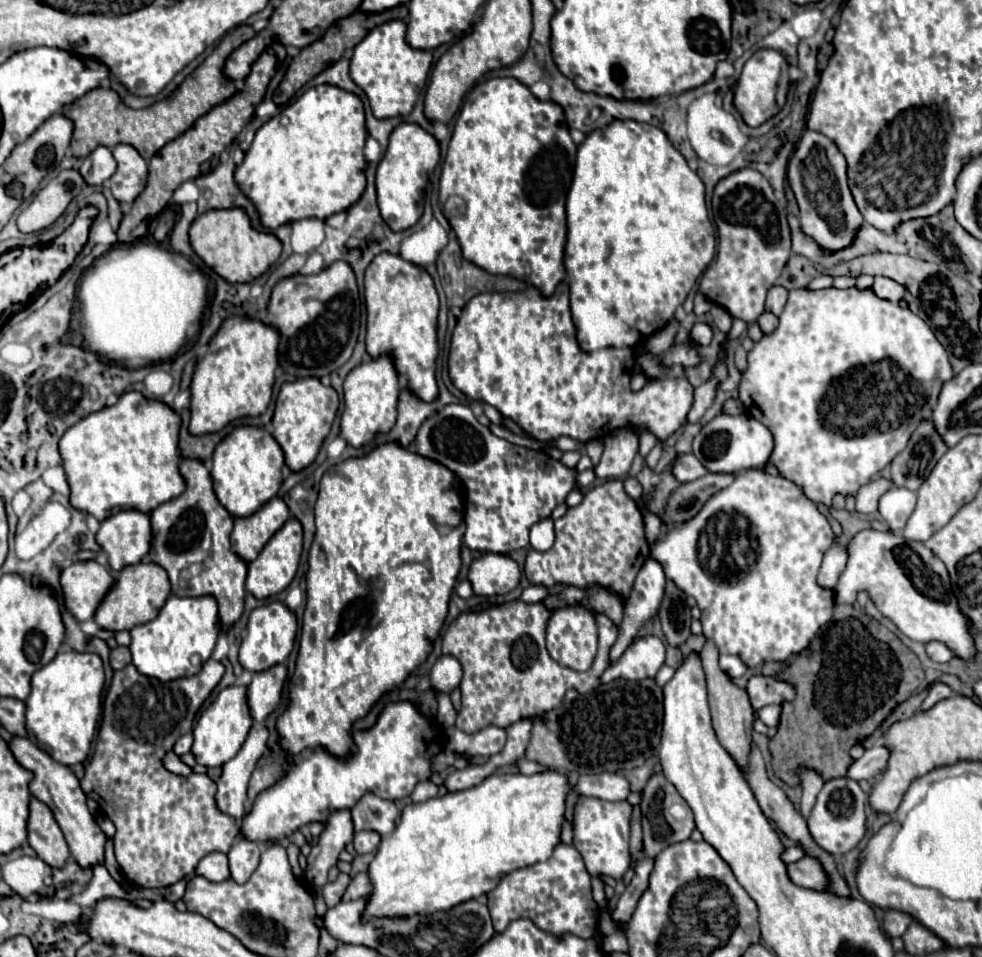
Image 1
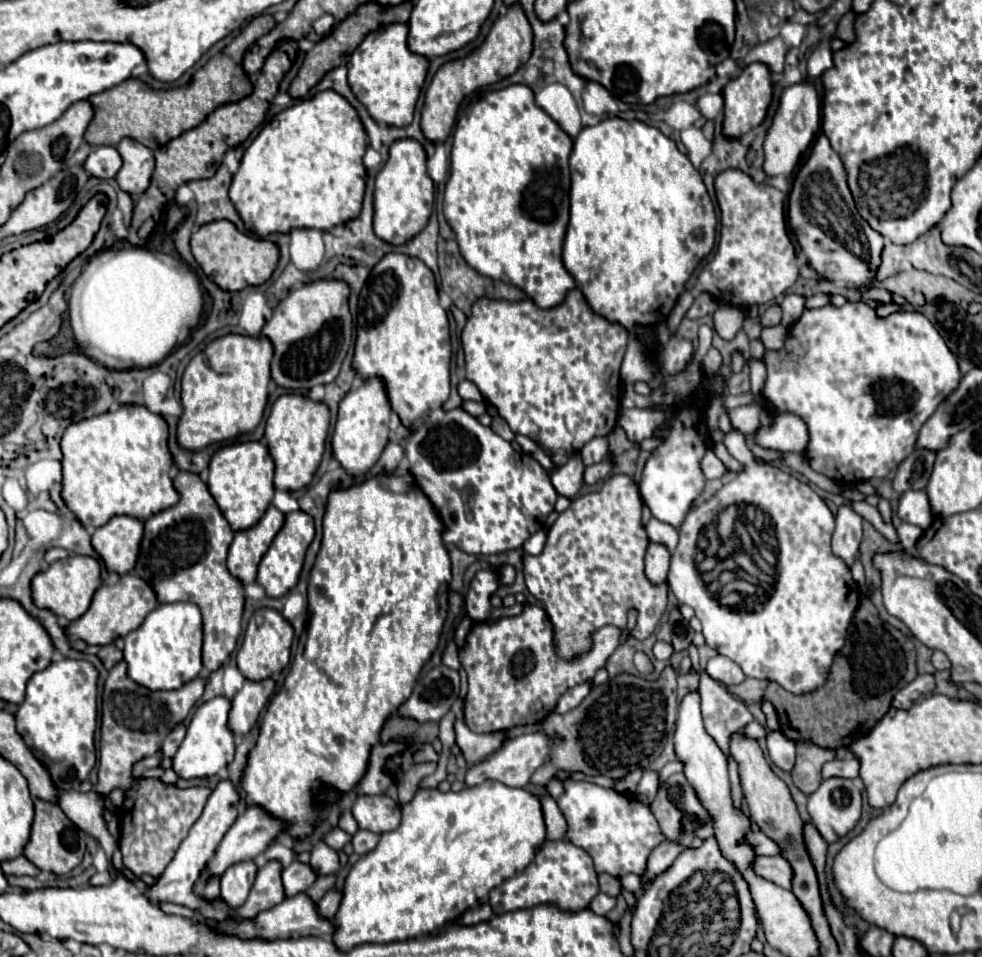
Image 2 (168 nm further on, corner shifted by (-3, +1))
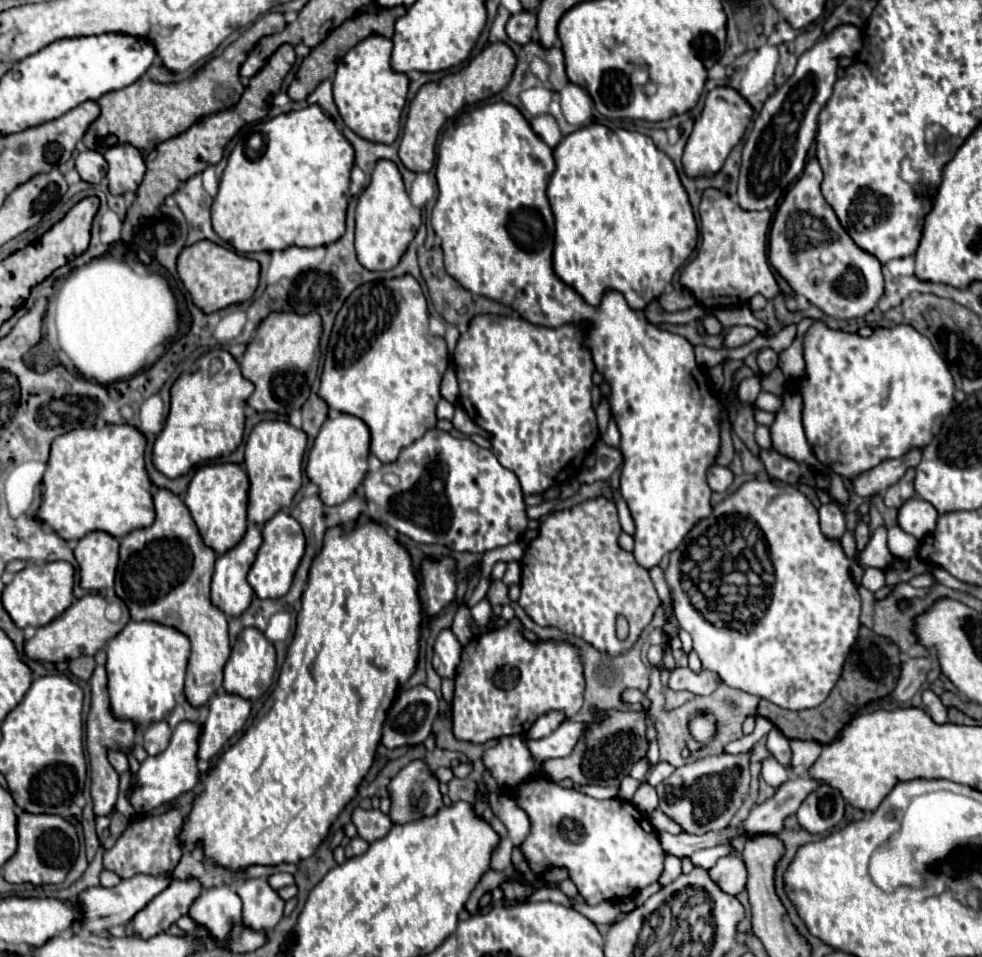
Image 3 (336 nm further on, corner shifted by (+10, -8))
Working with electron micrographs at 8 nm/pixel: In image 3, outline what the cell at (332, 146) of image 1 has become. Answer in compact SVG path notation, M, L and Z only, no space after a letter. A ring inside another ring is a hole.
M310 105L306 109L300 111L290 111L284 115L278 115L270 121L262 121L258 125L248 127L246 135L236 143L234 151L228 157L228 165L220 177L220 187L218 187L218 195L214 197L212 203L212 225L214 231L220 239L228 241L238 253L254 253L254 251L282 251L288 249L292 245L296 247L320 247L320 245L330 245L334 241L338 241L344 231L346 231L346 207L348 207L348 189L350 189L350 169L354 165L354 149L352 145L346 141L346 137L342 137L342 133L336 129L334 121L324 115L322 109L318 109L318 105Z

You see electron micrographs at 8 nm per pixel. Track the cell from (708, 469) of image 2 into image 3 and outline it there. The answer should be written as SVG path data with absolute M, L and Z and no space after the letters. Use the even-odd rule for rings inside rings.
M714 465L708 469L708 485L712 491L724 493L732 485L732 479L734 479L734 473L728 467Z

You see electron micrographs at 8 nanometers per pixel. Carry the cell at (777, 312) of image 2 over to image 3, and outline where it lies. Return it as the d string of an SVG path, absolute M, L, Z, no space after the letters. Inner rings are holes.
M730 327L730 329L726 331L726 335L724 335L722 347L724 347L724 349L734 349L734 347L746 345L746 343L750 343L756 335L758 335L758 329L754 329L754 327Z

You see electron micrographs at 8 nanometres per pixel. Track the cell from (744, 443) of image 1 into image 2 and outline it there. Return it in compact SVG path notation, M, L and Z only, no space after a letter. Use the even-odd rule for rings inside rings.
M795 414L777 416L771 426L761 426L753 432L753 442L765 450L803 454L807 444L807 426Z

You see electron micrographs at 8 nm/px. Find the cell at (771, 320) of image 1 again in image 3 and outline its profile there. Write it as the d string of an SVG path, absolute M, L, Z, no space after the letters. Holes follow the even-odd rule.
M762 349L762 351L758 353L758 367L760 367L762 375L770 375L770 373L776 369L776 365L778 365L778 355L776 355L776 351L772 351L772 349Z

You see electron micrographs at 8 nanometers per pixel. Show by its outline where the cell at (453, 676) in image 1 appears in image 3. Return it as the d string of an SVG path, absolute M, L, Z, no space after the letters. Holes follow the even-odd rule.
M418 685L402 691L386 715L382 745L388 749L396 749L422 743L430 735L436 715L438 697L432 689L428 689L426 685Z

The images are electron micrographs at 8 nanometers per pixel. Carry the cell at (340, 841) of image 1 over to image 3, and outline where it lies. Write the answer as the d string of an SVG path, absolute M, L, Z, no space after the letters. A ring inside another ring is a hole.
M266 877L230 883L230 889L242 899L242 923L254 931L268 931L282 919L284 901L270 889Z

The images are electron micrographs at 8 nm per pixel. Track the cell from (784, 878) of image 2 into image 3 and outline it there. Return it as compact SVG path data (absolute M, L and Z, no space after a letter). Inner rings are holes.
M740 855L720 857L718 863L708 869L708 875L718 889L728 895L736 895L746 887L746 865Z

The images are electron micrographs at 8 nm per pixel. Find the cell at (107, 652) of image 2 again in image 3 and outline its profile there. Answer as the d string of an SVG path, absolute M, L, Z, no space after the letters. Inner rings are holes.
M78 657L78 659L72 659L72 661L68 663L68 669L70 669L72 675L76 675L78 679L88 681L90 675L92 675L92 671L94 671L94 665L96 665L94 657Z

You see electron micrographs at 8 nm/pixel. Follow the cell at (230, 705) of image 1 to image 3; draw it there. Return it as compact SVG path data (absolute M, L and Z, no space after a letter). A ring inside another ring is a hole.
M182 721L172 731L170 745L162 753L154 755L154 757L146 757L146 761L140 763L140 769L134 777L134 781L130 783L130 795L128 795L128 801L132 803L136 813L152 811L152 809L176 799L178 795L194 789L194 785L200 781L200 771L196 767L198 733L200 733L200 727L196 727L194 723L188 723L188 721Z

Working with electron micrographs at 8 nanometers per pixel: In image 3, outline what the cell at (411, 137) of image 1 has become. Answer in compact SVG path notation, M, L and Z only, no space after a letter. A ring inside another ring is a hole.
M378 161L372 171L372 183L356 205L356 255L368 271L390 271L406 253L408 243L420 227L420 209L410 203L398 167L392 161Z

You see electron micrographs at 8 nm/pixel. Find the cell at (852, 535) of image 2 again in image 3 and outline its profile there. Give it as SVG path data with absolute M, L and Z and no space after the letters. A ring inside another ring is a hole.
M832 501L826 505L820 505L820 527L824 531L824 535L832 537L832 539L840 539L846 531L846 523L844 523L844 513L840 511L840 507Z

